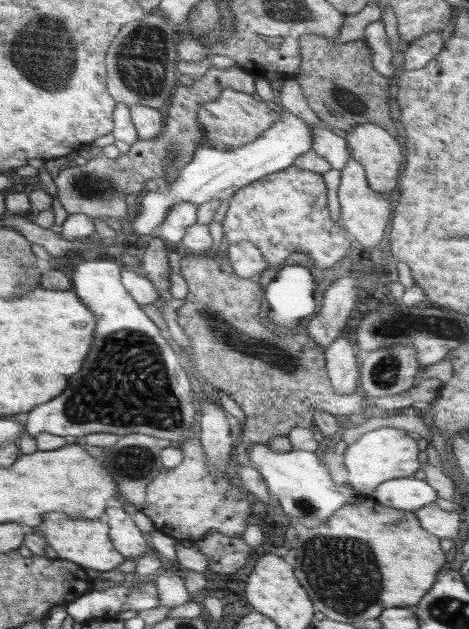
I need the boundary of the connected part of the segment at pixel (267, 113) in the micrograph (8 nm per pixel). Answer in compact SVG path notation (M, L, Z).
M224 88L216 100L202 103L196 109L197 125L203 138L209 140L212 149L224 151L254 142L265 130L283 117L281 113L270 109L264 101L255 100L252 95L232 88Z

